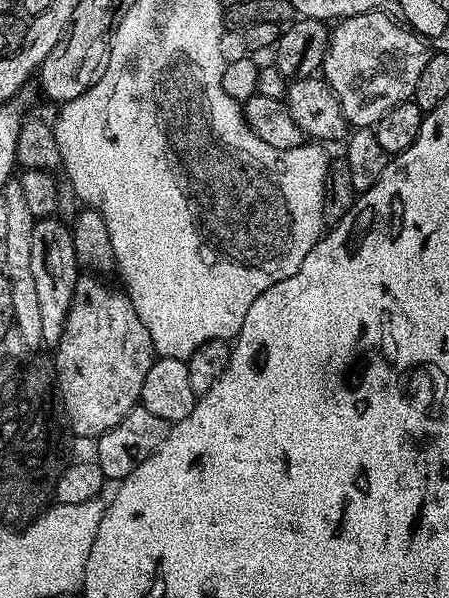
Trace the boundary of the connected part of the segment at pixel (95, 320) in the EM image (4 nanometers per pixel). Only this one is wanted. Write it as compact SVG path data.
M95 275L79 276L73 287L73 299L69 303L67 326L54 350L53 368L57 374L59 397L63 401L70 432L76 438L97 439L105 431L117 427L117 423L121 423L129 411L136 409L140 404L141 383L145 383L149 367L153 367L157 360L153 339L149 339L149 331L145 331L145 323L141 323L137 311L133 311L133 303L126 292L119 287L114 289L103 281L106 280Z

